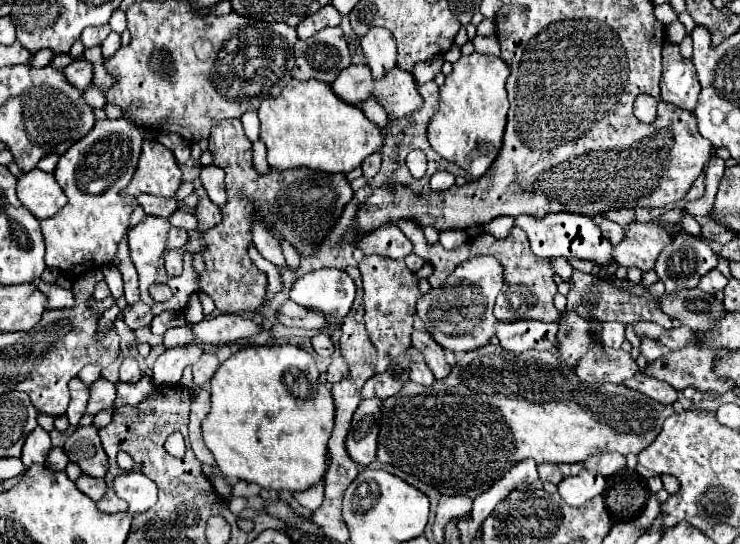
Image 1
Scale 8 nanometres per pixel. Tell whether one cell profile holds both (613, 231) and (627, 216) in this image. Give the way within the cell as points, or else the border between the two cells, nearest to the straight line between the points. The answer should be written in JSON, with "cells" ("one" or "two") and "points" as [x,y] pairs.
{"cells":"two","points":[[601,217],[611,219],[612,221],[619,223],[622,227],[625,228]]}

